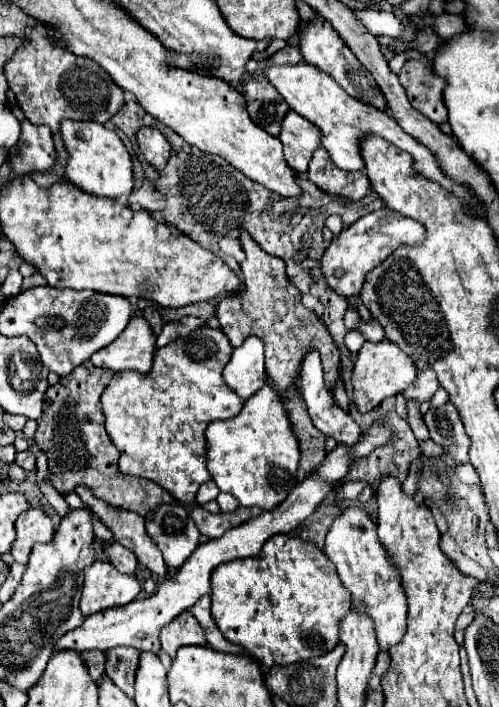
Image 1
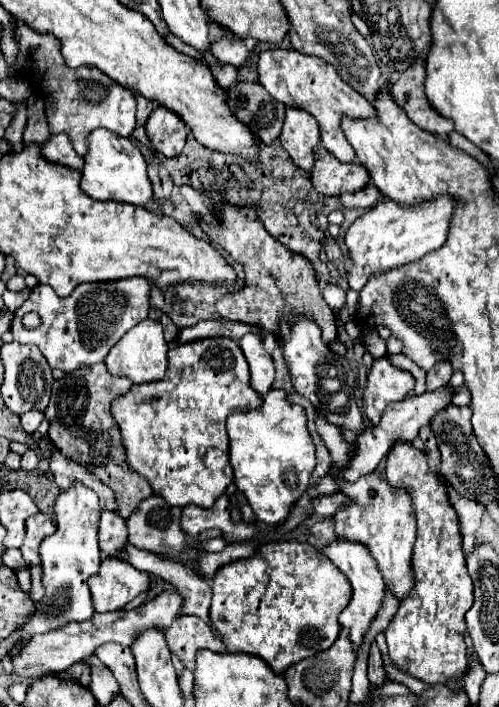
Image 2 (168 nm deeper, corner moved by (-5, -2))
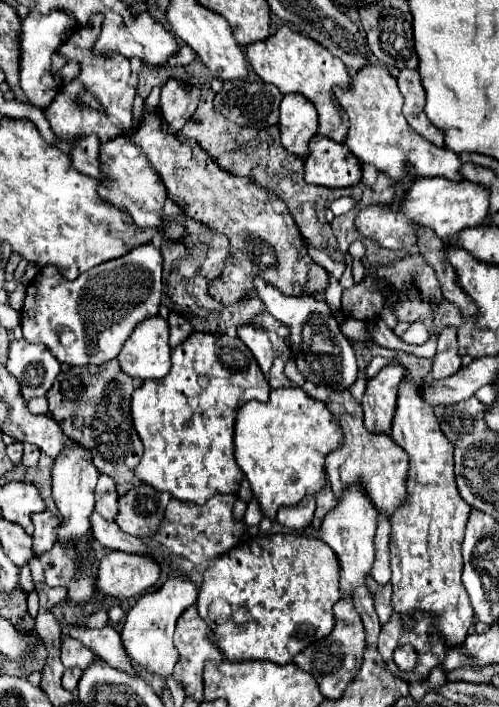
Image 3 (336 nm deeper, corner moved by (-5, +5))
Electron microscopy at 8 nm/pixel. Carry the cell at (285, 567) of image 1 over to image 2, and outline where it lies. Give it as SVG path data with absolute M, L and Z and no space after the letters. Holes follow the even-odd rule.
M297 540L267 542L255 556L219 568L209 618L227 652L259 656L275 674L283 674L291 664L327 650L337 640L337 616L349 600L349 580L321 550Z

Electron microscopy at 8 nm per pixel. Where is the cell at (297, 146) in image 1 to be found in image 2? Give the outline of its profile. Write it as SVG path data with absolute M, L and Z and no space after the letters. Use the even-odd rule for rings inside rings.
M287 108L279 140L301 170L309 172L313 168L313 148L319 144L319 126L309 112Z

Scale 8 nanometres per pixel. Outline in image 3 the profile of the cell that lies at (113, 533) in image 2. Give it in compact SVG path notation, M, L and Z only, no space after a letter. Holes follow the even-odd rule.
M99 475L99 483L95 489L95 509L97 513L107 519L107 521L115 521L117 511L119 511L119 495L115 491L115 483L111 481L111 477L107 475Z

